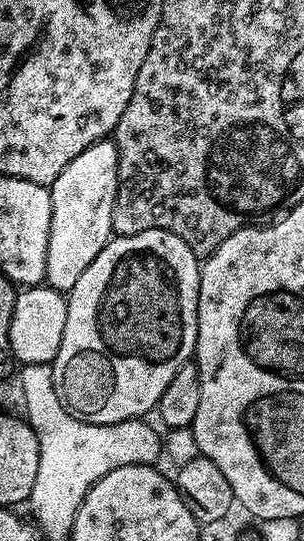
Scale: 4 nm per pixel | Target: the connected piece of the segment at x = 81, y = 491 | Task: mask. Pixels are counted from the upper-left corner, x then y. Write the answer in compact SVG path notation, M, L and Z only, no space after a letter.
M21 365L20 390L24 393L26 421L40 441L38 480L34 480L33 495L43 492L52 498L56 490L73 511L82 508L82 500L102 476L123 466L156 466L165 453L162 434L144 418L131 418L118 424L94 424L77 418L60 401L51 365Z

